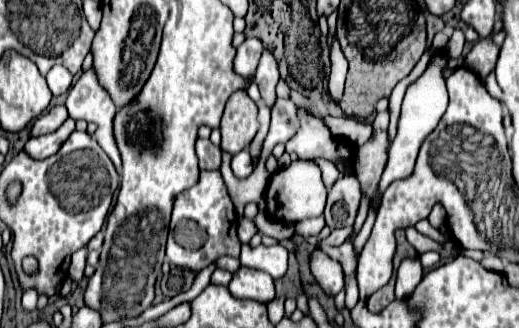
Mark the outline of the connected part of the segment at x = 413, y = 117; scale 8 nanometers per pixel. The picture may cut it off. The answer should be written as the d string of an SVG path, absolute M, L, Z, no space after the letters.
M436 54L432 60L430 60L430 66L424 70L424 74L408 86L406 94L404 94L404 100L402 100L402 108L400 108L400 118L398 118L398 130L396 130L396 138L392 140L392 146L390 146L390 158L388 158L388 164L386 164L386 170L384 170L384 176L380 180L380 196L384 194L384 190L388 188L390 182L394 180L400 180L404 176L410 176L412 174L412 168L414 168L414 162L416 162L416 156L418 156L418 150L420 150L420 144L422 140L438 126L440 118L444 116L446 112L446 106L448 106L448 92L444 88L444 70L450 68L458 68L462 66L462 58L454 60L446 54Z

